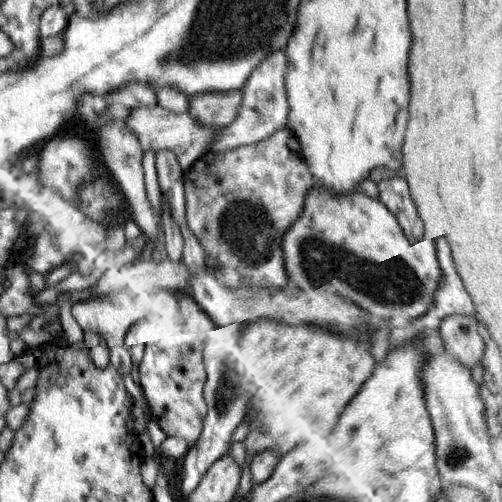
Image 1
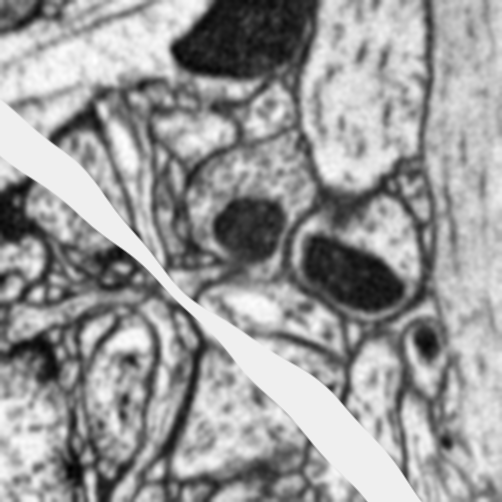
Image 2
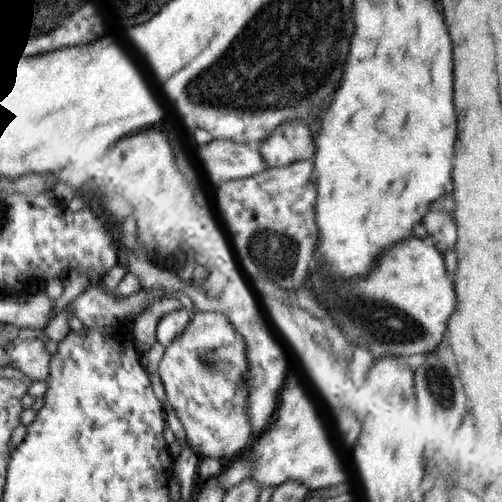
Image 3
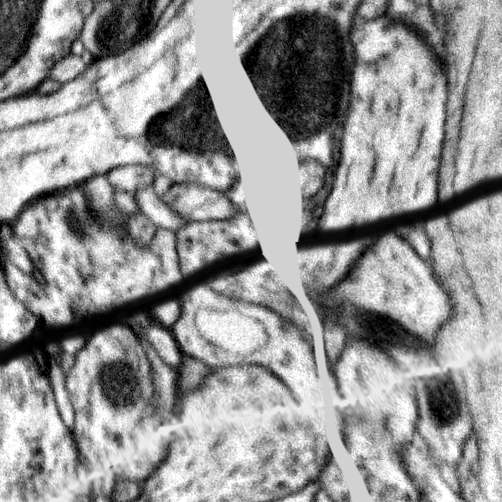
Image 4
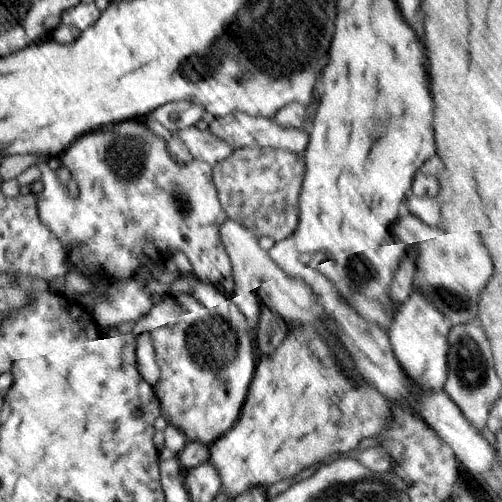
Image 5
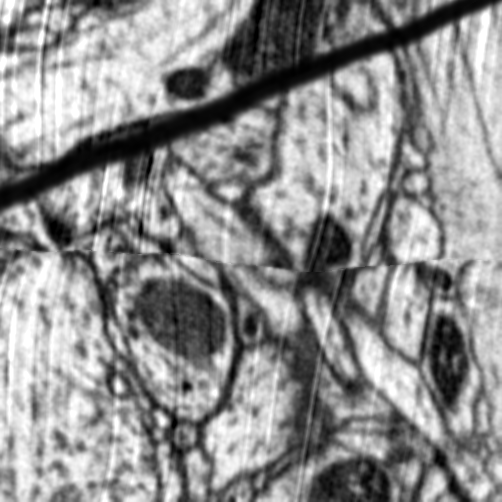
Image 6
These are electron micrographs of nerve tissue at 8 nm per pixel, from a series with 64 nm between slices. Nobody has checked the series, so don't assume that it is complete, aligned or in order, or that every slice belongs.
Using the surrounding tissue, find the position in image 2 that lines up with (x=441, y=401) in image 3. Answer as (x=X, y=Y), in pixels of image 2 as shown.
(x=428, y=362)

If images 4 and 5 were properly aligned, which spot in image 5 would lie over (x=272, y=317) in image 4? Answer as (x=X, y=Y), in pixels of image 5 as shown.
(x=335, y=284)

